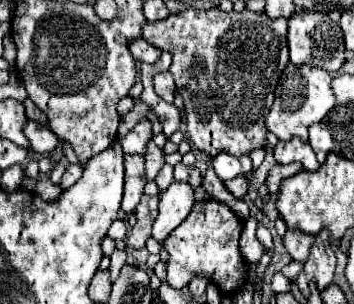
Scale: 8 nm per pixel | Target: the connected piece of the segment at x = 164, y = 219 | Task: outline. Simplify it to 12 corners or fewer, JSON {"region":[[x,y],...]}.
{"region":[[172,182],[160,194],[152,238],[160,244],[190,214],[194,190]]}

